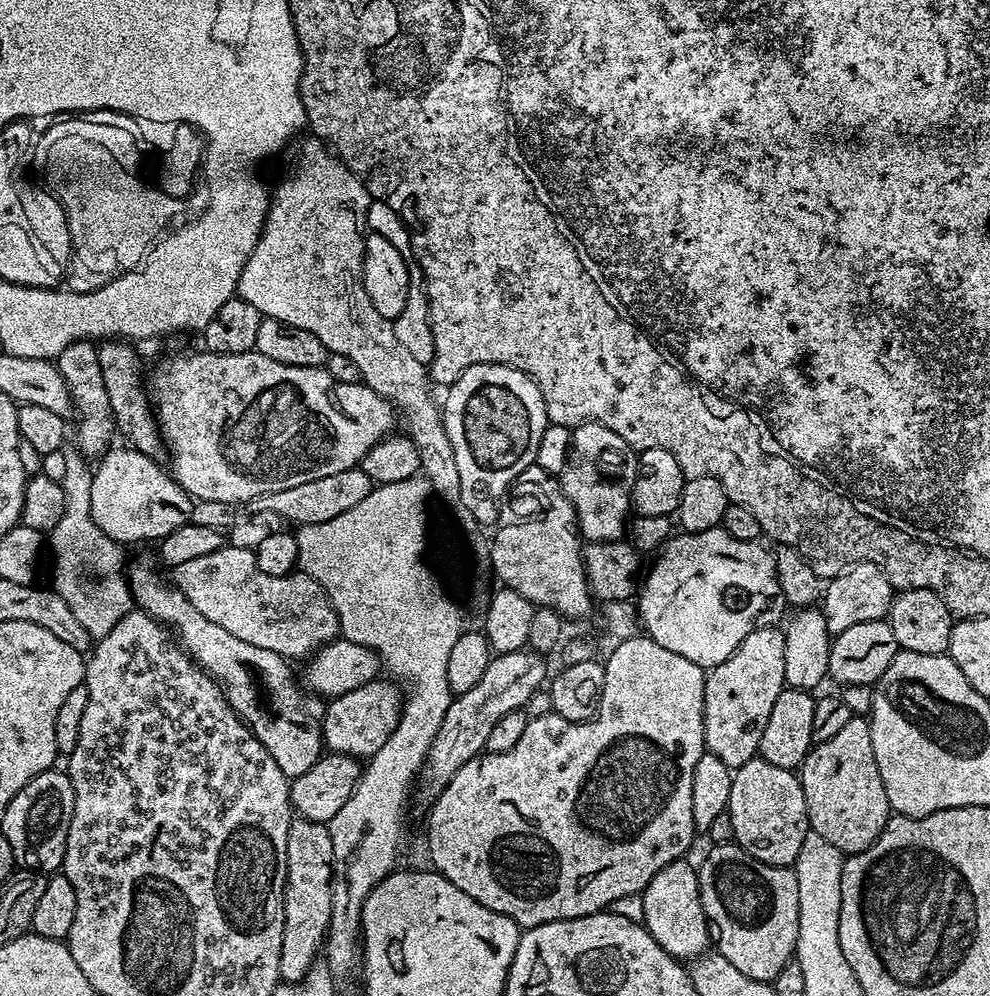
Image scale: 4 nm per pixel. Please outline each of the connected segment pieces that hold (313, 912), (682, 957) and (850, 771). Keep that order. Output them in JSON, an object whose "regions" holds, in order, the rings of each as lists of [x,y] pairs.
{"regions":[[[[303,818],[293,819],[286,838],[286,882],[284,883],[284,929],[280,979],[300,980],[312,970],[326,944],[330,902],[334,883],[334,842],[328,824]]],[[[681,858],[670,862],[668,866],[662,866],[662,870],[658,870],[658,874],[654,874],[654,878],[650,878],[650,882],[644,887],[642,893],[645,904],[644,927],[648,929],[654,942],[658,942],[658,946],[662,946],[662,950],[666,950],[666,954],[675,956],[681,962],[689,961],[695,956],[709,951],[710,948],[708,919],[700,897],[700,873],[697,865],[691,864],[690,861],[691,859]]],[[[853,715],[852,720],[846,722],[846,726],[842,726],[842,730],[838,730],[838,734],[834,734],[834,738],[813,743],[812,749],[808,751],[806,758],[800,764],[798,775],[800,777],[800,785],[802,786],[802,794],[806,798],[809,829],[822,834],[822,838],[826,838],[826,842],[831,842],[833,846],[838,846],[840,852],[845,854],[865,852],[879,838],[884,827],[888,825],[890,809],[888,807],[888,799],[886,798],[886,786],[882,786],[882,774],[878,774],[878,762],[874,762],[874,745],[870,742],[870,726],[863,715]]]]}

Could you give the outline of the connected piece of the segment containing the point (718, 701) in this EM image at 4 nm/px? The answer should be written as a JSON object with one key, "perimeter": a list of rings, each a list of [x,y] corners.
{"perimeter":[[[761,626],[755,628],[726,658],[726,662],[717,664],[704,677],[704,746],[714,753],[730,769],[738,769],[750,762],[759,753],[762,730],[766,726],[768,716],[772,712],[774,701],[786,687],[786,644],[784,632],[776,626]]]}

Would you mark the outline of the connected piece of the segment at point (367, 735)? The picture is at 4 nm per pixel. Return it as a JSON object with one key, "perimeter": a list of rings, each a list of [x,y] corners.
{"perimeter":[[[377,678],[366,682],[366,686],[358,686],[356,690],[350,690],[341,696],[333,696],[327,701],[322,721],[322,744],[329,753],[341,752],[343,756],[357,758],[370,758],[394,734],[394,730],[400,721],[402,711],[402,692],[395,688],[397,685],[388,678]]]}

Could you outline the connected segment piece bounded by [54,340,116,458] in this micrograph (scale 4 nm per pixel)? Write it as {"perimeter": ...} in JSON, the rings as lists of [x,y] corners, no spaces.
{"perimeter":[[[76,340],[55,357],[54,363],[66,382],[68,393],[72,398],[74,416],[77,416],[75,447],[85,458],[103,457],[113,443],[112,438],[114,439],[116,426],[115,418],[112,416],[110,398],[107,397],[106,387],[103,385],[97,345],[90,340]]]}

